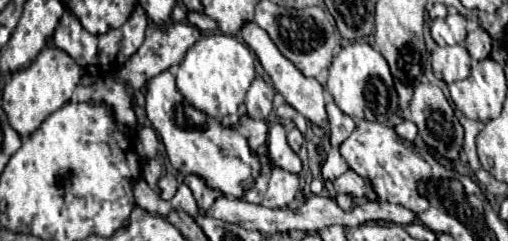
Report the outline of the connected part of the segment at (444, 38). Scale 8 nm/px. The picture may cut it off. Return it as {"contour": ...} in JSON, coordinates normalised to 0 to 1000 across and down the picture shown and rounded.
{"contour":[[[880,66],[854,83],[846,108],[846,137],[864,191],[900,187],[900,170],[888,137],[888,112],[880,104]]]}

